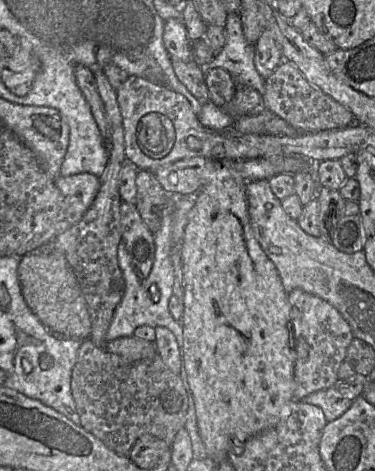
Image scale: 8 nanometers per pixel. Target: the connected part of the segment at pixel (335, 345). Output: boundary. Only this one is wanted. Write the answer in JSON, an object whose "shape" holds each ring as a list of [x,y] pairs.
{"shape":[[[301,289],[287,294],[291,306],[291,326],[294,337],[294,401],[319,390],[332,388],[338,378],[338,369],[345,361],[347,349],[354,339],[349,324],[325,300]]]}

